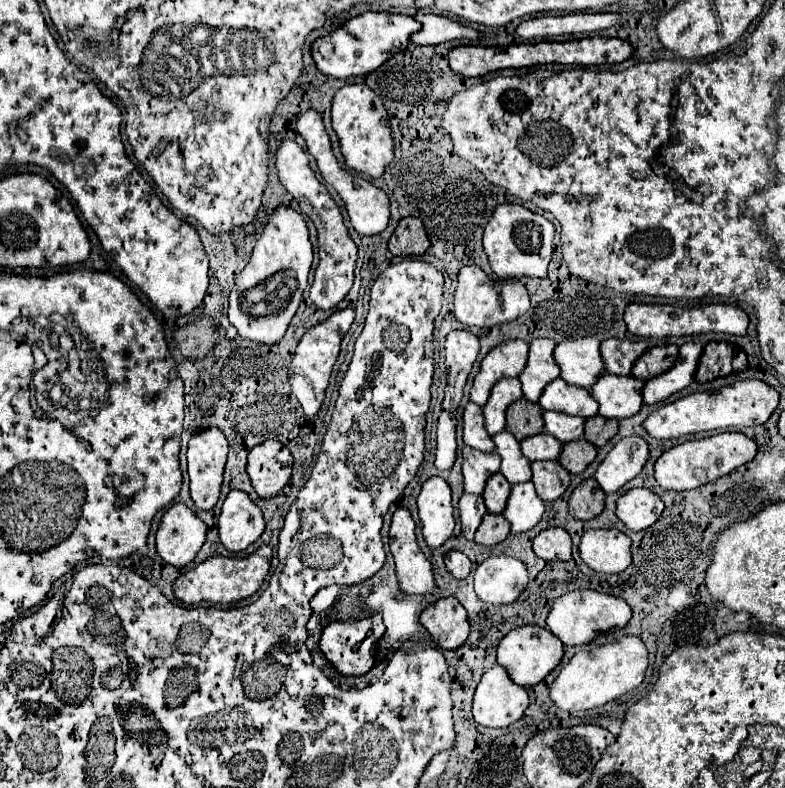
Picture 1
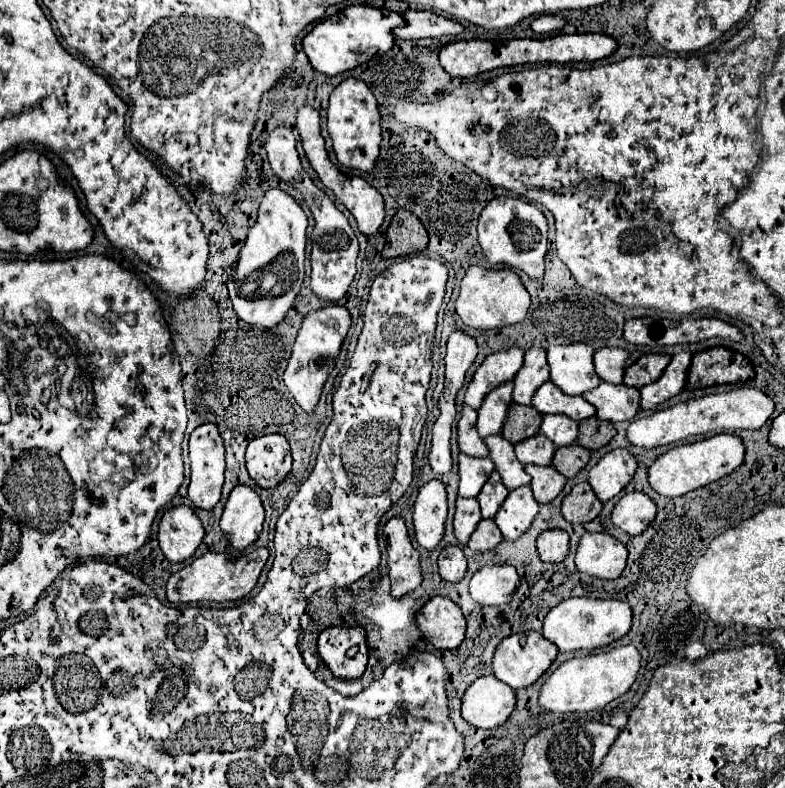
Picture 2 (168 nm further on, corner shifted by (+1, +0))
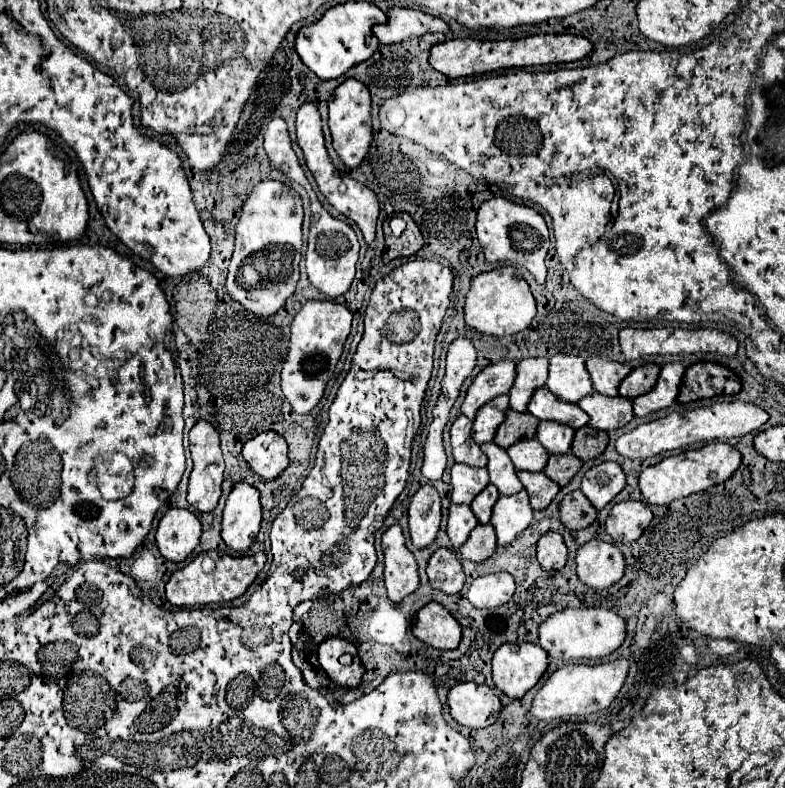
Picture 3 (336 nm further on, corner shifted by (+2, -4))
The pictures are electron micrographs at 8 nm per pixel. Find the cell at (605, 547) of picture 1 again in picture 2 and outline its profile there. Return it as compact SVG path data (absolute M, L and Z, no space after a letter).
M583 534L575 554L579 572L593 578L619 578L627 562L627 548L609 534Z

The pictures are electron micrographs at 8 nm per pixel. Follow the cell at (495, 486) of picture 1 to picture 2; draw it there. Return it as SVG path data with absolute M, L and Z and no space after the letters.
M493 472L477 496L483 518L493 518L497 514L497 510L501 508L503 500L507 498L507 494L509 494L509 490L503 486L501 476L497 472Z

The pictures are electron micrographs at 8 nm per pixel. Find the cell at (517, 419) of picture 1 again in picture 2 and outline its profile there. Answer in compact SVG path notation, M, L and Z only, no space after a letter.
M513 402L507 412L507 420L503 424L501 436L511 444L517 444L529 436L535 436L539 432L541 420L543 414L537 412L533 406L521 406Z

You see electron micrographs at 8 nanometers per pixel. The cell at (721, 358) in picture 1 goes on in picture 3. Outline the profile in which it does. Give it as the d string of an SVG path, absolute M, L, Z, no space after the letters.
M696 362L686 368L678 402L712 398L718 394L736 394L742 384L734 370L716 362Z

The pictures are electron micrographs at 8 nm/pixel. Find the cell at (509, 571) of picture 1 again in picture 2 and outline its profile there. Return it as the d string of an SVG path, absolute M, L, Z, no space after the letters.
M485 566L477 570L469 582L469 594L483 606L499 606L511 600L519 584L519 574L513 566Z

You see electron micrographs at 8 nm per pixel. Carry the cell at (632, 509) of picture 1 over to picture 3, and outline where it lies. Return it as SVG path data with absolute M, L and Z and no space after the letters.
M620 502L614 504L606 520L606 532L616 540L630 544L642 536L652 522L652 510L644 502Z

